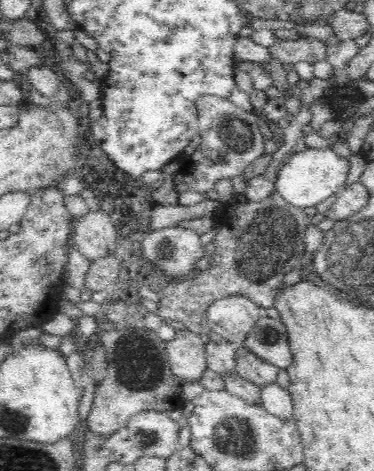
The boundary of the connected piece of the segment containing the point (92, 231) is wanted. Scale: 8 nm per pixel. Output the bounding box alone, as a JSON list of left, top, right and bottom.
[74,210,117,261]

